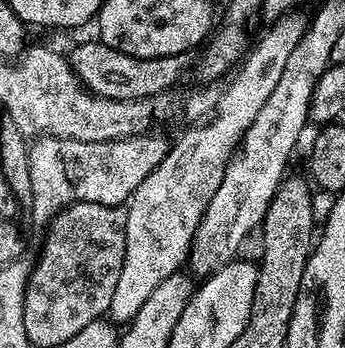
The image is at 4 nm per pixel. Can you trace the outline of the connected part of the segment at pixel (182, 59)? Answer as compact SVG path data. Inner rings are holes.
M103 41L97 43L81 43L73 52L68 52L67 58L73 67L73 72L77 74L79 80L92 95L98 95L104 99L114 99L115 101L131 101L132 99L150 99L153 95L158 95L164 91L172 91L178 85L177 82L189 71L189 66L194 66L195 59L192 54L168 55L158 59L140 59L131 57Z

